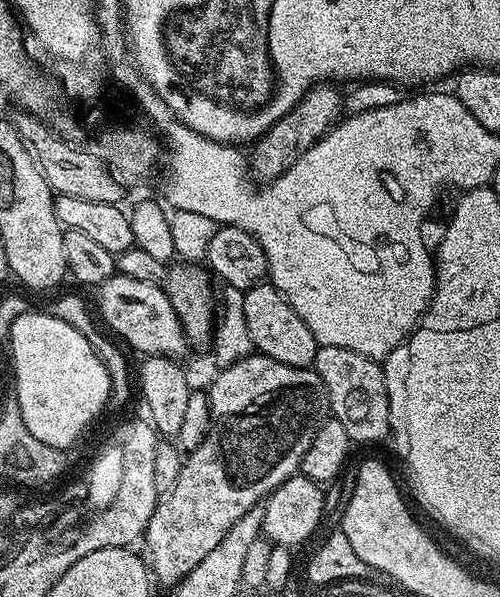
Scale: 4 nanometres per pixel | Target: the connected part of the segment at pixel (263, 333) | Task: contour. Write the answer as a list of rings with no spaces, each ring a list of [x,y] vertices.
[[[262,281],[244,292],[243,312],[249,337],[258,354],[275,359],[276,362],[287,363],[288,366],[312,366],[319,348],[317,340],[307,323],[299,318],[295,309],[270,282]]]

